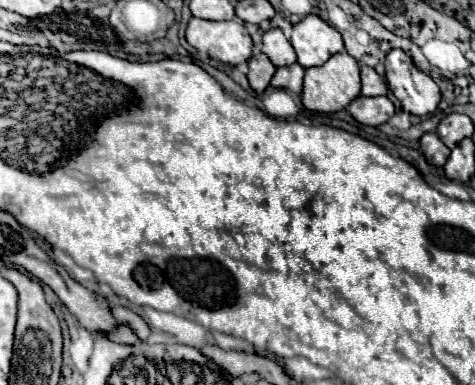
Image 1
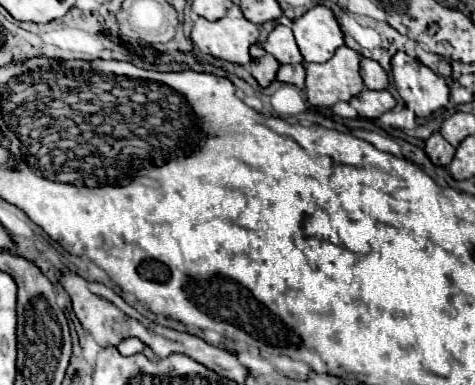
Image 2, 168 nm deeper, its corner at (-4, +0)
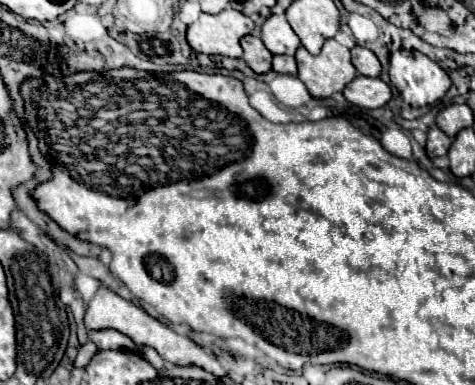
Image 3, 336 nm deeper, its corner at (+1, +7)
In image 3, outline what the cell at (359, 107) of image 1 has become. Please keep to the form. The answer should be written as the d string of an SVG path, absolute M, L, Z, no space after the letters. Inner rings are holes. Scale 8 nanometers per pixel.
M357 75L345 89L343 95L349 103L363 109L379 109L391 99L391 89L379 77L363 77Z

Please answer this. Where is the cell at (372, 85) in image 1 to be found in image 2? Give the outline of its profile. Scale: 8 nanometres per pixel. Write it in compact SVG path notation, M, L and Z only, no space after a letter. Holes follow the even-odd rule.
M362 58L360 60L360 76L362 76L368 90L388 88L388 74L384 72L384 68L376 60Z

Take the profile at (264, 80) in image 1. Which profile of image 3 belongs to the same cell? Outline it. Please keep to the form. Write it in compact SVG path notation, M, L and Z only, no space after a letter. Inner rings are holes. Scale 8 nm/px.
M245 35L241 39L241 47L245 51L243 59L255 73L267 73L271 71L271 59L273 53L263 45L263 41L255 35Z

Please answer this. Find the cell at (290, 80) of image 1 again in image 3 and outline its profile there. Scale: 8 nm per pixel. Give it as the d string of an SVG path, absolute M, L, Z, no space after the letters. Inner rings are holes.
M275 55L273 57L273 71L277 73L289 73L289 75L297 75L297 63L295 57L287 57L287 55Z

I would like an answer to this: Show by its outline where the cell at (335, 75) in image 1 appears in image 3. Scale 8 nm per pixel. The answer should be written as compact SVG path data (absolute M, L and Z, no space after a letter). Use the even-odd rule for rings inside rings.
M327 39L319 55L311 55L305 47L299 47L295 59L299 67L299 79L317 99L325 99L337 91L343 91L345 85L357 77L349 49L335 39Z

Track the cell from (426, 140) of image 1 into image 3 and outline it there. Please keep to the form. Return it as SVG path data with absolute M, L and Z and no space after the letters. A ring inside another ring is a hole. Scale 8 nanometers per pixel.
M431 127L427 131L427 155L433 159L433 157L441 157L441 155L447 155L449 151L449 145L451 145L451 139L439 129L439 127Z

